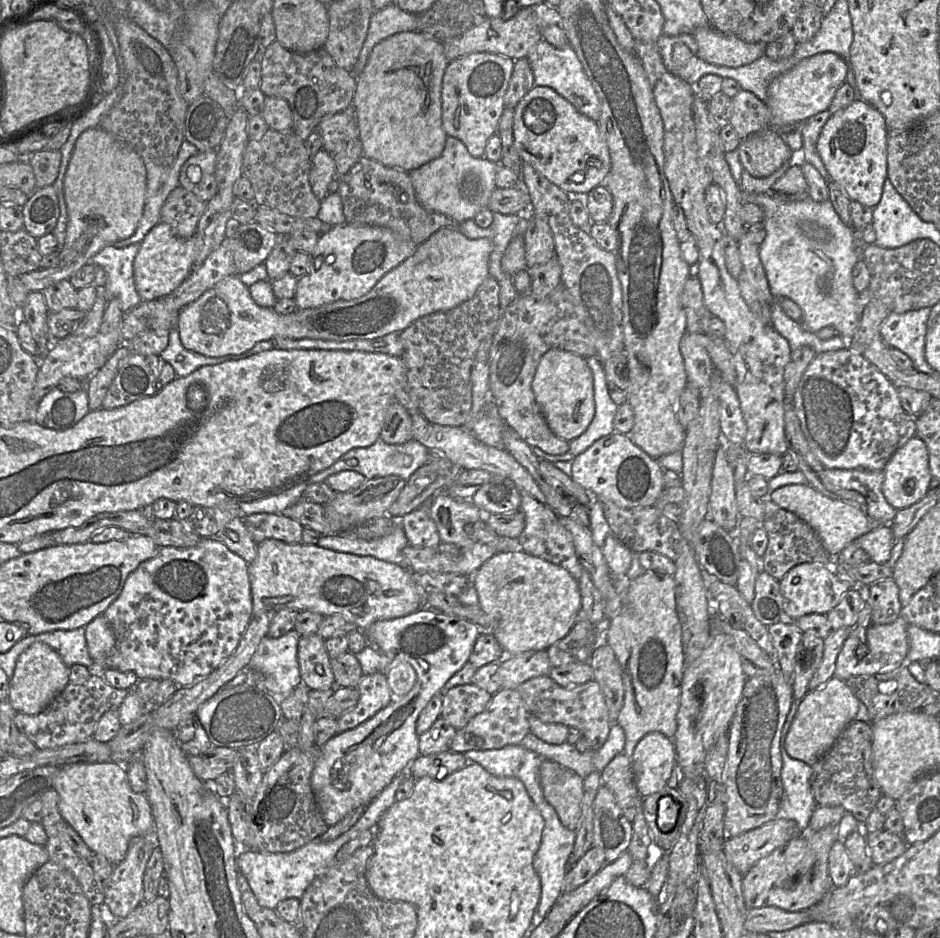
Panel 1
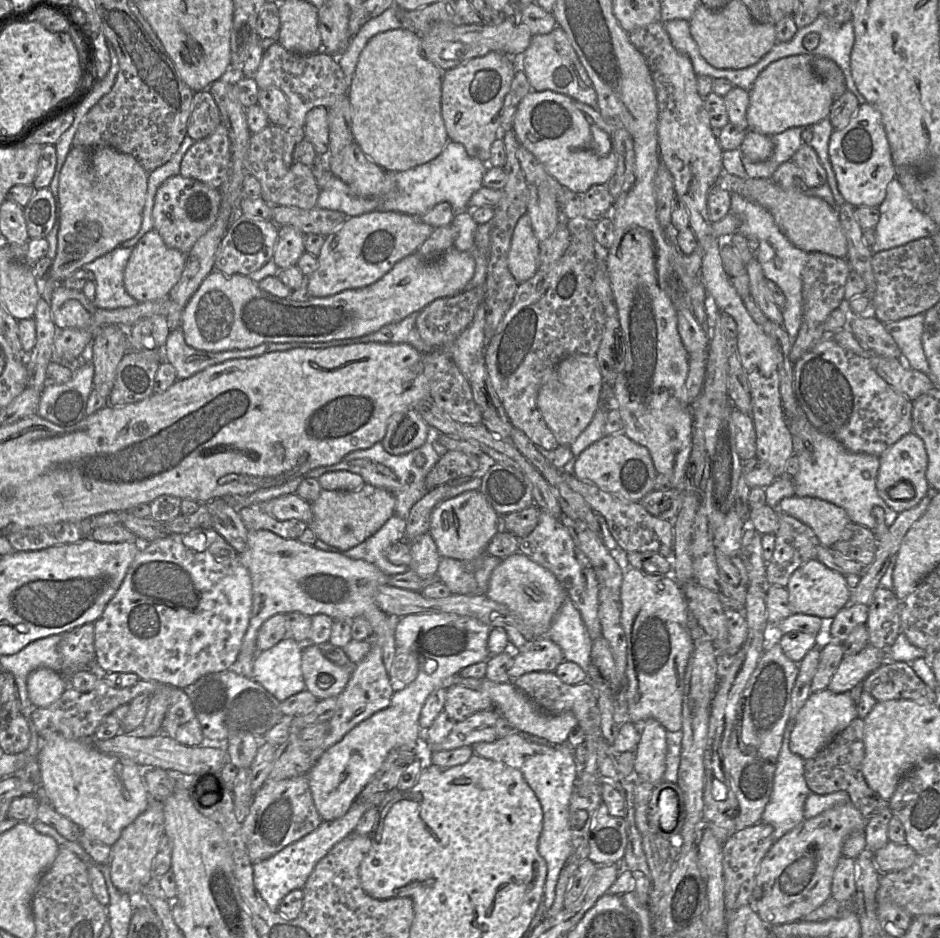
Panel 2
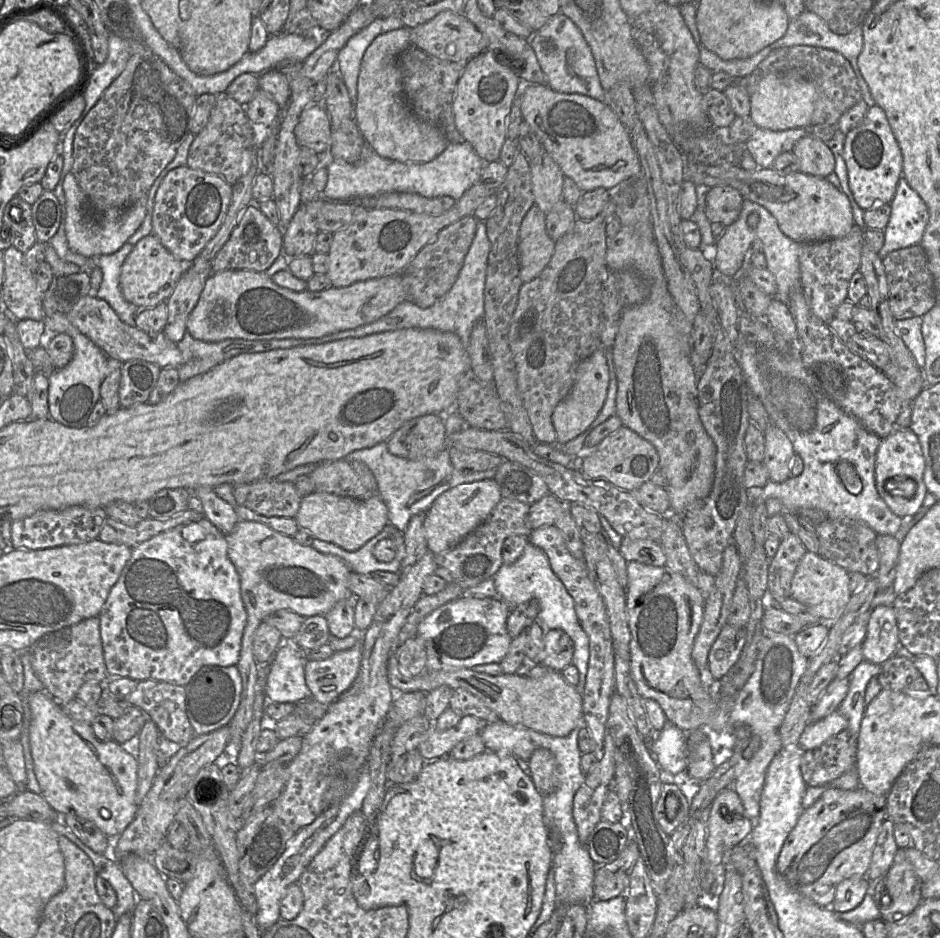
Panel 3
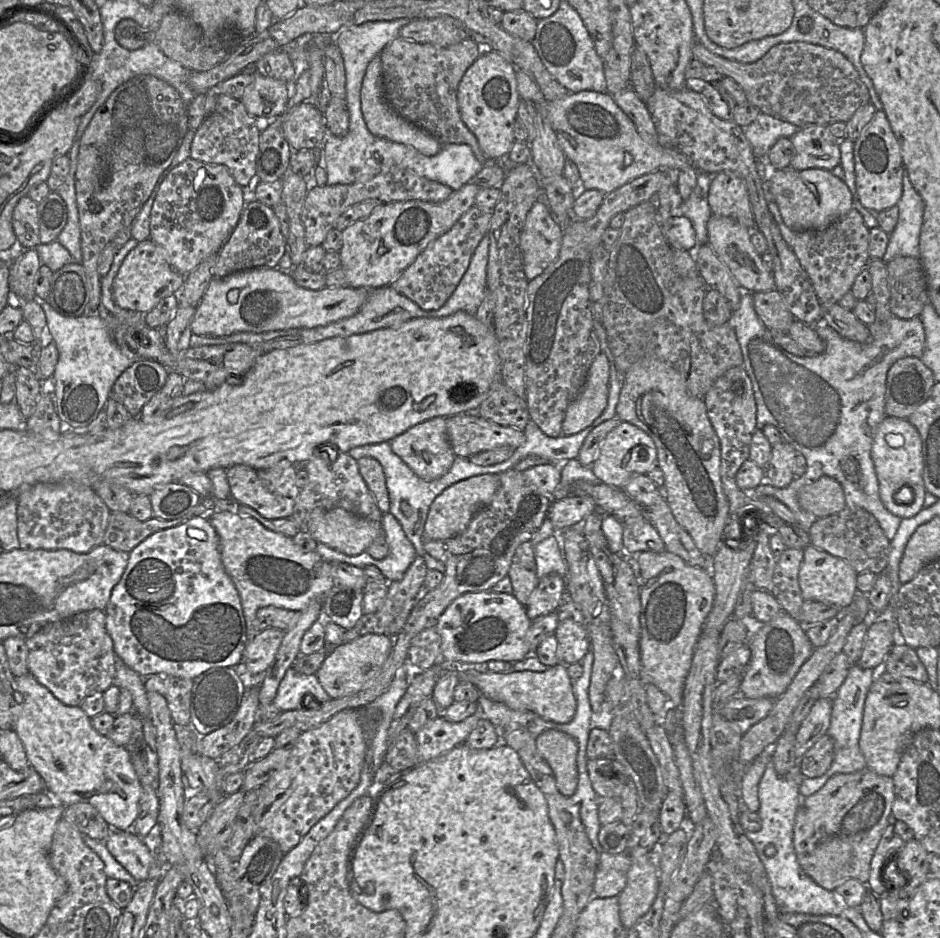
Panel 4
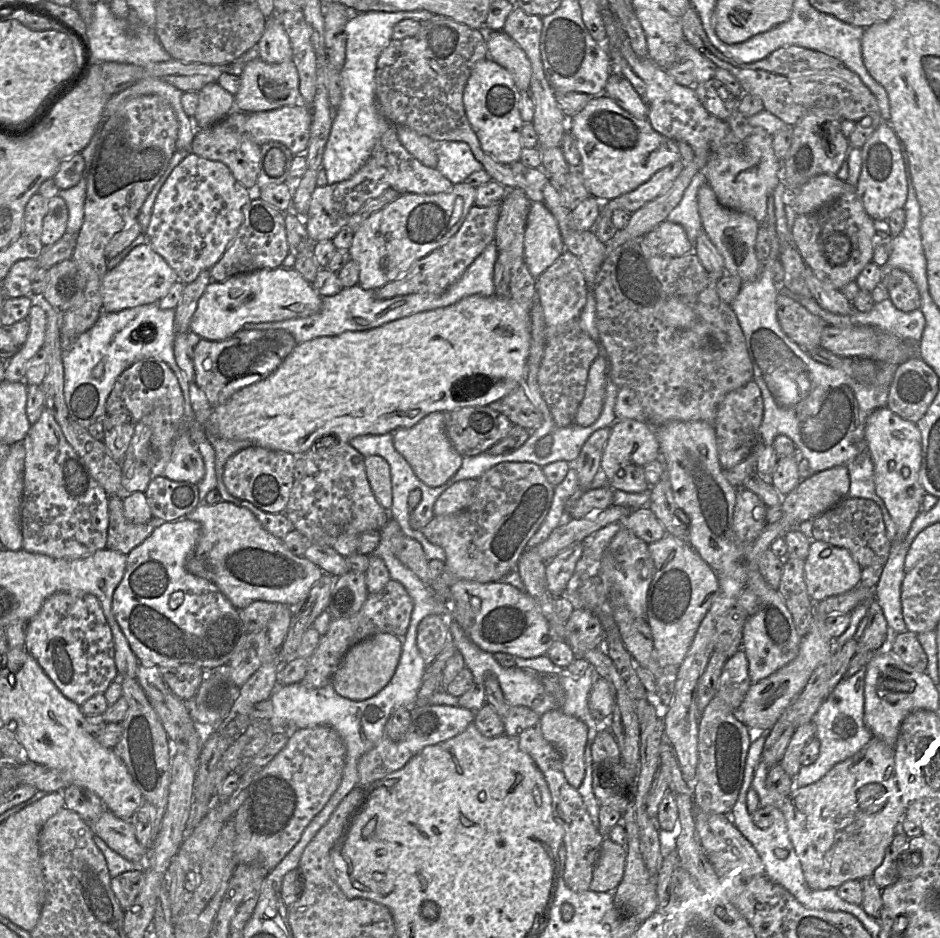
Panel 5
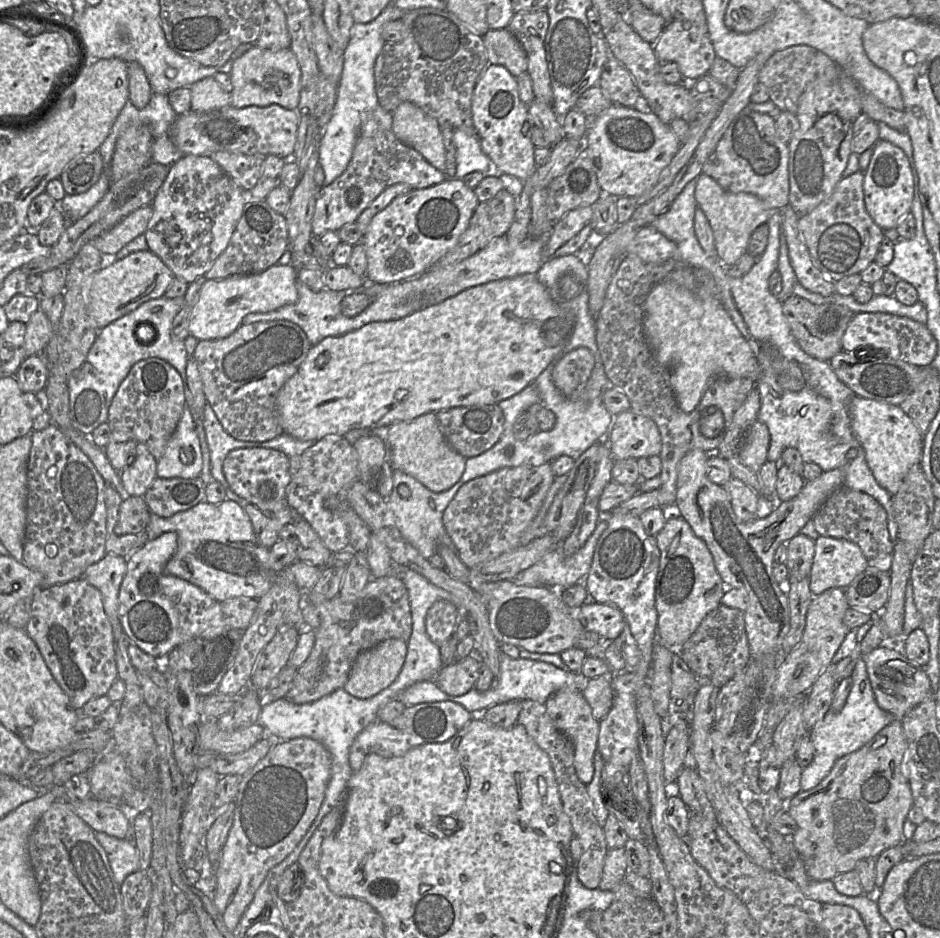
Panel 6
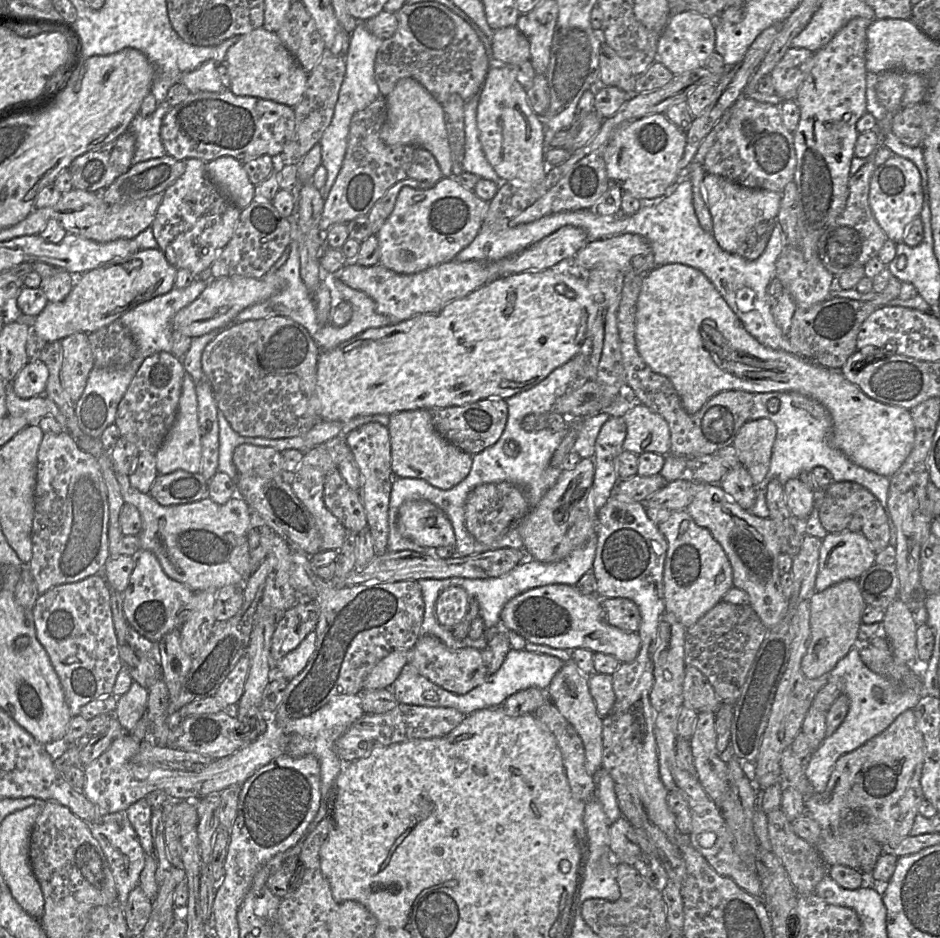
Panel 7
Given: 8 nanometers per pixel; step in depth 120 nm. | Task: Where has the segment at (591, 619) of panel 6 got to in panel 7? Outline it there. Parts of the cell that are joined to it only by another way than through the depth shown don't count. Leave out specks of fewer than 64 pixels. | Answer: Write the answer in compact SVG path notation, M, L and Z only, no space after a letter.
M627 598L602 599L607 622L625 632L636 632L640 625L638 606Z

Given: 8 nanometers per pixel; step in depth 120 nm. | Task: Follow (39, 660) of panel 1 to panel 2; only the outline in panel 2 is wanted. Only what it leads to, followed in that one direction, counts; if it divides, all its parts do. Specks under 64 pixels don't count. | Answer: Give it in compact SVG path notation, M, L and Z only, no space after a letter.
M38 668L27 677L28 697L36 708L48 707L67 689L67 680L60 672Z

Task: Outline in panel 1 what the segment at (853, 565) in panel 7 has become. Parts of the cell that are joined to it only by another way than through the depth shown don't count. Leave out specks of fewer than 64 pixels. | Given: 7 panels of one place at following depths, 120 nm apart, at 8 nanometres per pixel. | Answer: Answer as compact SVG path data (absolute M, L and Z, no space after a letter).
M803 563L791 568L779 581L784 598L786 620L794 621L807 614L824 614L831 611L849 591L849 585L840 581L831 565Z

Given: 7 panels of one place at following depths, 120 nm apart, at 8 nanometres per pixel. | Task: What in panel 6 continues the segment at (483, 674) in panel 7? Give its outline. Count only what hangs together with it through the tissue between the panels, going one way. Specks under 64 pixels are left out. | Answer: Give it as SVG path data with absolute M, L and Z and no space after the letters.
M476 650L447 666L442 666L435 677L438 686L450 696L461 696L475 685L481 667L481 656Z

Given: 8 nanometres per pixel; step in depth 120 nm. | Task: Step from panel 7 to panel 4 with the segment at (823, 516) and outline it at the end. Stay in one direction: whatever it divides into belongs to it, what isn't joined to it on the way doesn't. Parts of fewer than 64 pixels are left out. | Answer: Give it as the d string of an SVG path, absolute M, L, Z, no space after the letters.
M864 509L843 510L833 515L818 518L809 530L810 544L832 556L845 560L857 573L884 572L888 565L890 540L877 519Z

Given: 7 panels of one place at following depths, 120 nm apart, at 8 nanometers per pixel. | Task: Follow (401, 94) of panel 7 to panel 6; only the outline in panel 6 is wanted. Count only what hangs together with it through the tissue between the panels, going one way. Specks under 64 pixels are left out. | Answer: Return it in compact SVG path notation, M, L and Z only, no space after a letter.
M412 102L401 103L392 112L392 129L402 143L419 152L436 169L445 170L441 128L434 118Z

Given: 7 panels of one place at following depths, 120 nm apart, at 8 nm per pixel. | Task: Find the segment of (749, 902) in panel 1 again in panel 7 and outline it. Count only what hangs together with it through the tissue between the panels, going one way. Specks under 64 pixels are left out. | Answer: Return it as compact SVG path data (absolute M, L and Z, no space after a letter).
M912 709L901 713L884 731L866 743L848 752L836 761L826 789L805 797L805 814L814 819L821 828L814 847L830 868L834 865L859 869L854 854L854 843L870 838L881 845L897 844L906 838L924 799L920 784L924 763L924 739L916 725Z

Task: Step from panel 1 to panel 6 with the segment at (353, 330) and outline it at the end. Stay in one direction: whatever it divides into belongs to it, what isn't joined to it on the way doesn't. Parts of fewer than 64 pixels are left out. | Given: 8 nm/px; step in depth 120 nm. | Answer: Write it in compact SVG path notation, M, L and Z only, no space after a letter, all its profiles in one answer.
M273 265L257 274L206 279L192 308L188 330L198 340L217 340L231 335L250 313L273 311L298 299L297 270L292 265Z

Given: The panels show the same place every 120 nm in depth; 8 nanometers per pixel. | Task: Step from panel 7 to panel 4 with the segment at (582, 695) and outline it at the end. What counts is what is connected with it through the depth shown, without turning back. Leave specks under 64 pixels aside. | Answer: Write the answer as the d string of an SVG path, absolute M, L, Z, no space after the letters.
M549 729L536 738L536 748L551 767L558 791L565 797L572 796L578 785L576 740L565 732Z

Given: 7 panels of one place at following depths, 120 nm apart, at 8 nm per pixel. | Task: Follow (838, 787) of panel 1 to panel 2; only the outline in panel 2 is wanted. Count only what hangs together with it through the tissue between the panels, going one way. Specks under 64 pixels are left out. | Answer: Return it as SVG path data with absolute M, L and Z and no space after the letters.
M857 716L825 748L819 751L813 758L804 761L804 777L811 793L825 795L838 791L847 792L851 803L868 820L885 808L889 808L889 801L883 799L878 793L873 791L864 778L864 728L864 720Z

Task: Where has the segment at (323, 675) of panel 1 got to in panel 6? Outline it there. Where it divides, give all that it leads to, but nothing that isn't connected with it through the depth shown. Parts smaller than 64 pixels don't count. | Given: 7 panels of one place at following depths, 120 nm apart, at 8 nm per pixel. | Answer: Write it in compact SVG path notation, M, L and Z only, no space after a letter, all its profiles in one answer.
M390 638L361 652L355 659L343 689L359 699L368 699L389 687L399 675L407 654L407 642Z

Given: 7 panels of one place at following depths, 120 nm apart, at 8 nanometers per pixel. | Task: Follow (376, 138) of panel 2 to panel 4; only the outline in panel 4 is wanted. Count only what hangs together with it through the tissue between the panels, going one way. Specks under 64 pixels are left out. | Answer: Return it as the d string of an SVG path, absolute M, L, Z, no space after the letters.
M380 55L375 56L367 66L361 86L360 102L365 124L372 135L392 142L412 146L424 156L434 156L442 148L443 145L432 135L403 119L388 104L383 92Z

